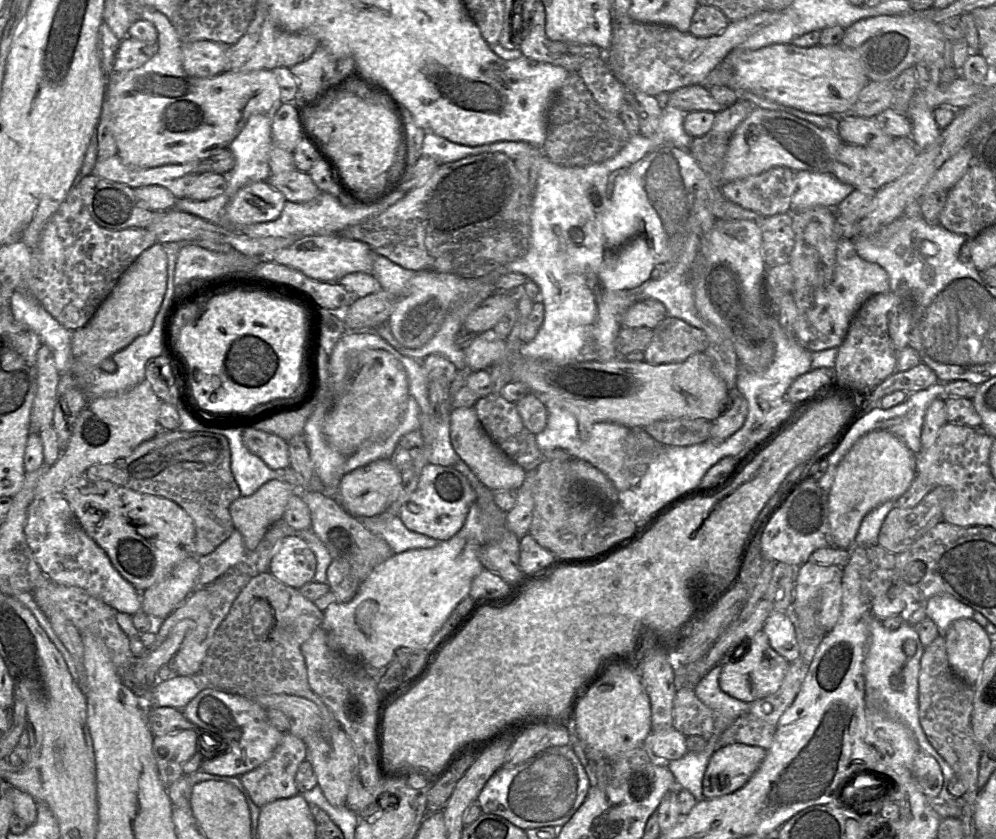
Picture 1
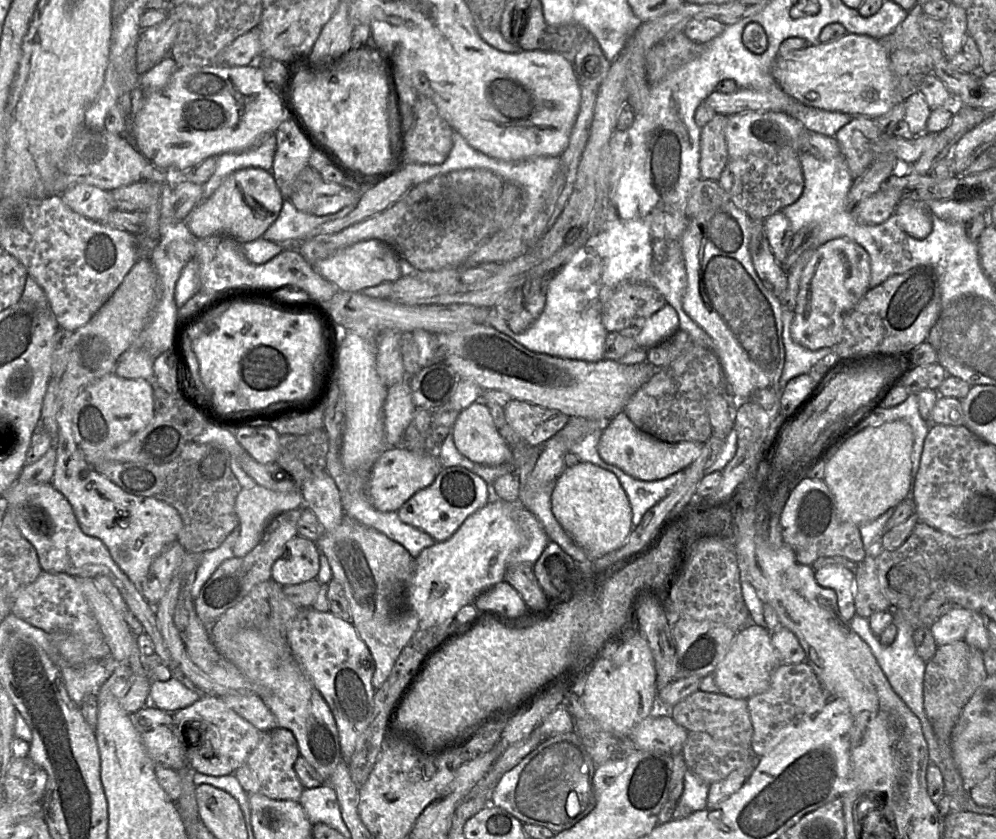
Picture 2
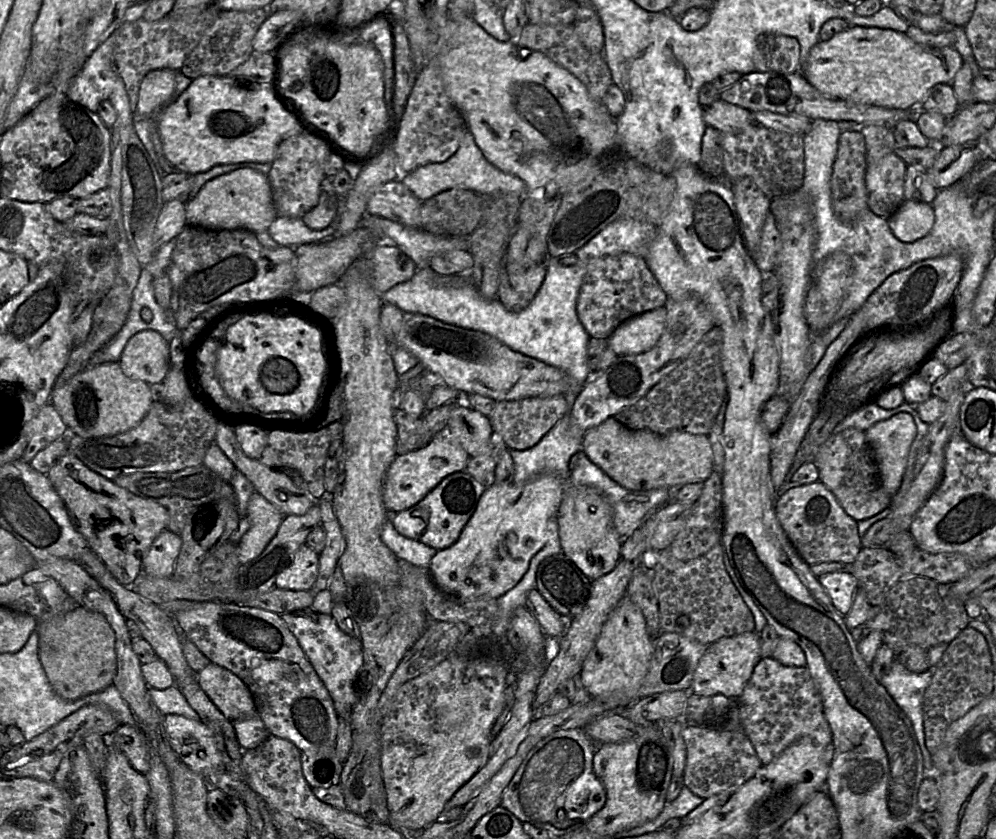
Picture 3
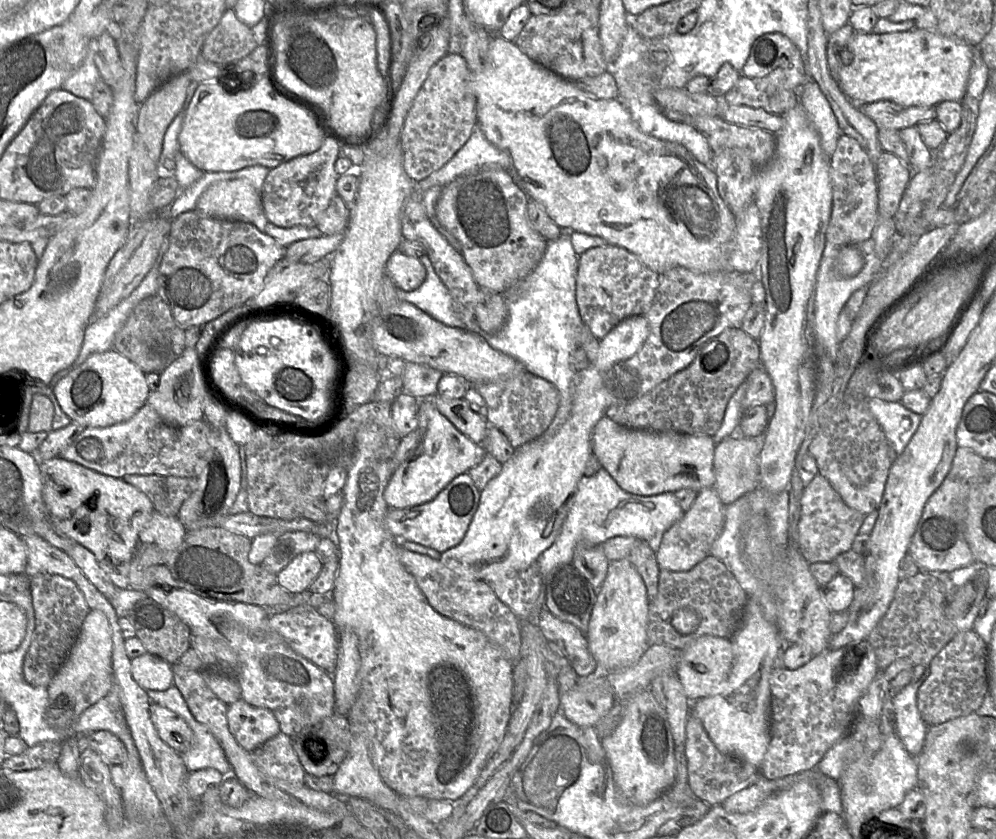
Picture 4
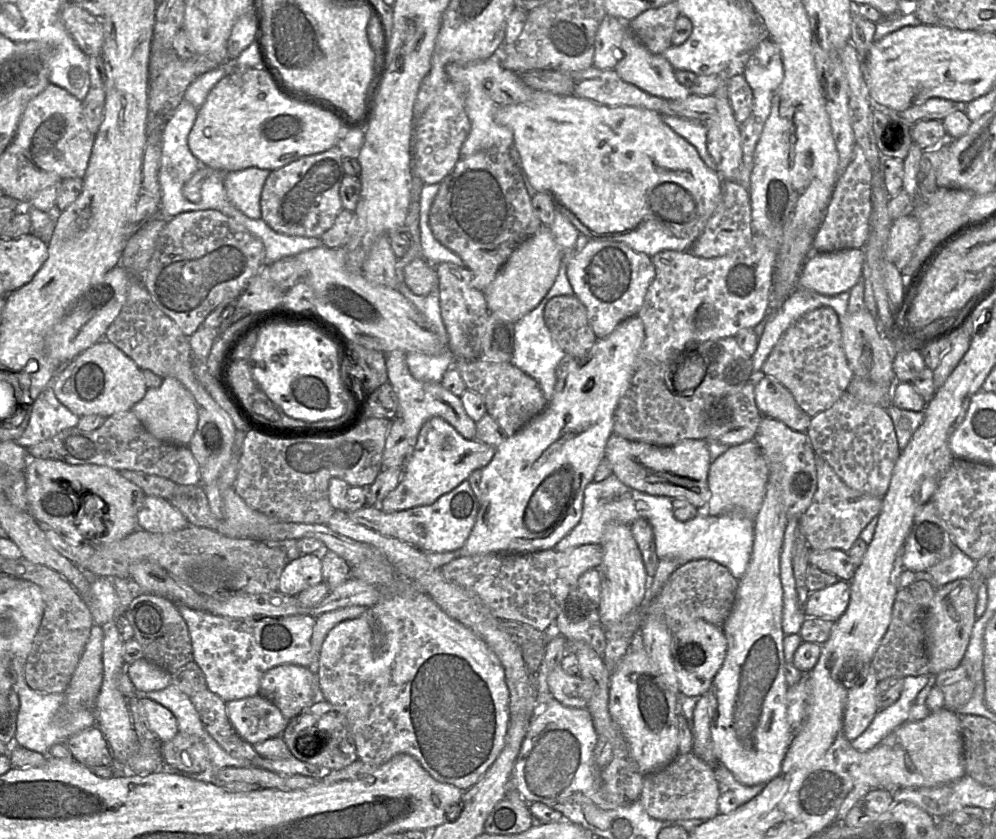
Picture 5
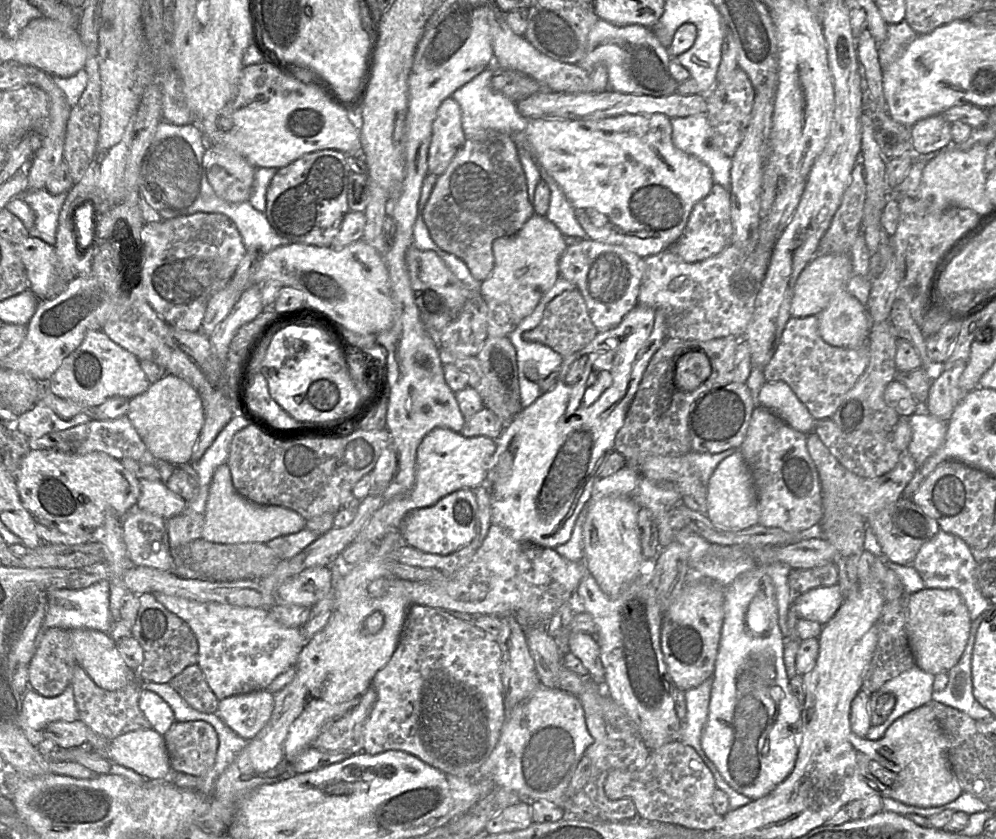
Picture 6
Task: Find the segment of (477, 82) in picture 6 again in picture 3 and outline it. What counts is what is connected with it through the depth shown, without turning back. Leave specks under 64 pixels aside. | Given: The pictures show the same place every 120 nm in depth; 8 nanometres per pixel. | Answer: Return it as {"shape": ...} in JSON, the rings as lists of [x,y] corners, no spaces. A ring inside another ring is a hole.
{"shape":[[[469,131],[462,136],[459,148],[452,157],[445,162],[428,164],[413,170],[403,178],[402,183],[419,201],[452,188],[467,188],[485,196],[515,194],[521,201],[530,194],[521,179],[495,167],[485,158]]]}

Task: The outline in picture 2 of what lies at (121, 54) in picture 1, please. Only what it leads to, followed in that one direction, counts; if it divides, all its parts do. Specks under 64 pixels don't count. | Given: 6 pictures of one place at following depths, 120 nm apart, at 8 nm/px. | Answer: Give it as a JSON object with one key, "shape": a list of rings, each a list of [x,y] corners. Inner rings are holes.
{"shape":[[[171,15],[156,26],[141,30],[136,43],[136,72],[143,75],[151,65],[167,56],[177,33]]]}

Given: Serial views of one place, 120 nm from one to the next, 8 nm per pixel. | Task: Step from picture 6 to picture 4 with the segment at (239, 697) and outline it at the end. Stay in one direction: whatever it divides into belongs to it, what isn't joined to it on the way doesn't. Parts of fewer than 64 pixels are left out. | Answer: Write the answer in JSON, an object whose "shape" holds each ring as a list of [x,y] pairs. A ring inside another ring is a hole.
{"shape":[[[242,699],[228,706],[227,718],[231,733],[239,745],[250,753],[281,733],[280,724],[270,710],[252,706]]]}

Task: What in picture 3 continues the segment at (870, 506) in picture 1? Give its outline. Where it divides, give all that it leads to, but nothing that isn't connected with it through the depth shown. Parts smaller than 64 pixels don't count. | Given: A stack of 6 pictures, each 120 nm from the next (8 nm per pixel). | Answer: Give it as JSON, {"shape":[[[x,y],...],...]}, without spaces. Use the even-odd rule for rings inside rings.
{"shape":[[[900,412],[887,420],[877,422],[865,431],[866,441],[877,465],[880,483],[890,497],[896,494],[901,485],[915,436],[916,425],[913,417],[907,412]]]}

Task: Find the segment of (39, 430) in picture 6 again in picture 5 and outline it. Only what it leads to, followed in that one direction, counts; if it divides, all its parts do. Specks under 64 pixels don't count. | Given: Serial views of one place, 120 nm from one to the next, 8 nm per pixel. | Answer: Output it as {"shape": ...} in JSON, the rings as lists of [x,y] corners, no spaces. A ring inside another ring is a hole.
{"shape":[[[52,387],[43,389],[34,400],[22,435],[16,440],[23,448],[45,441],[64,429],[77,426],[80,417],[72,413],[55,396]]]}

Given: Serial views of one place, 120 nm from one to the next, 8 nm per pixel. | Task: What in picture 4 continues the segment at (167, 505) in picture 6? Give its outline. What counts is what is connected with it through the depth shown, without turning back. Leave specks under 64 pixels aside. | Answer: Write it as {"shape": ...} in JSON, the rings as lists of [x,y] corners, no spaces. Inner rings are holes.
{"shape":[[[154,512],[148,523],[140,532],[140,542],[156,544],[166,549],[176,549],[188,531],[180,519]]]}

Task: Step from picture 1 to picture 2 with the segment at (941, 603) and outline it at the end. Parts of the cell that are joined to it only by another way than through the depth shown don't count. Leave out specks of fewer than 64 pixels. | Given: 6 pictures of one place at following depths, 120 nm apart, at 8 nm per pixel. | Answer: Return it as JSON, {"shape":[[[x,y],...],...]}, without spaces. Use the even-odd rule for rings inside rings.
{"shape":[[[957,606],[938,618],[930,627],[937,647],[963,640],[972,617],[972,611]]]}

